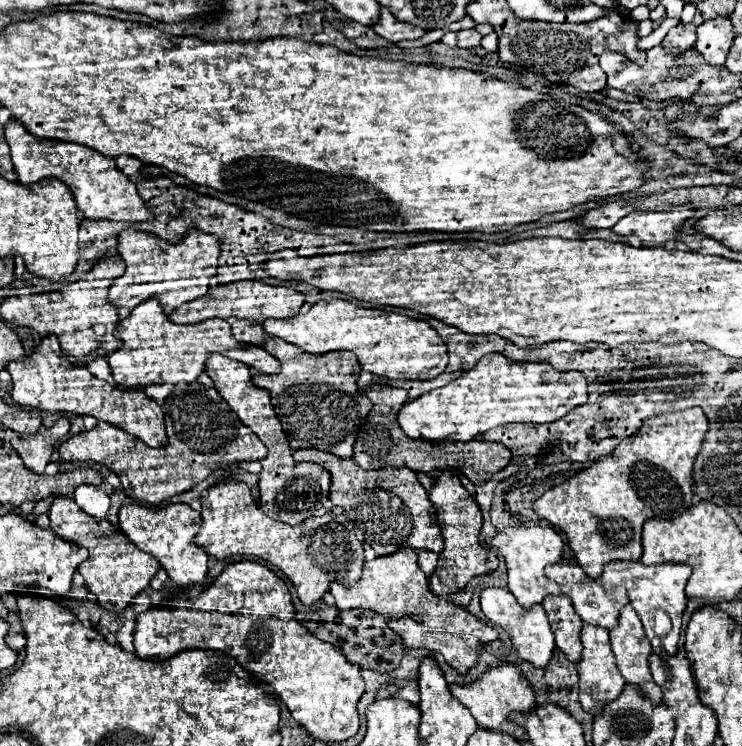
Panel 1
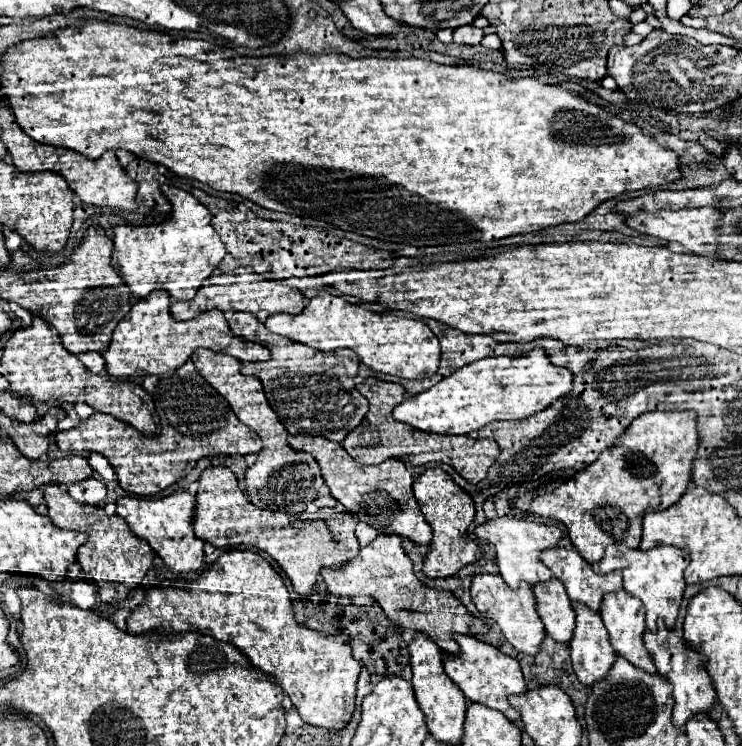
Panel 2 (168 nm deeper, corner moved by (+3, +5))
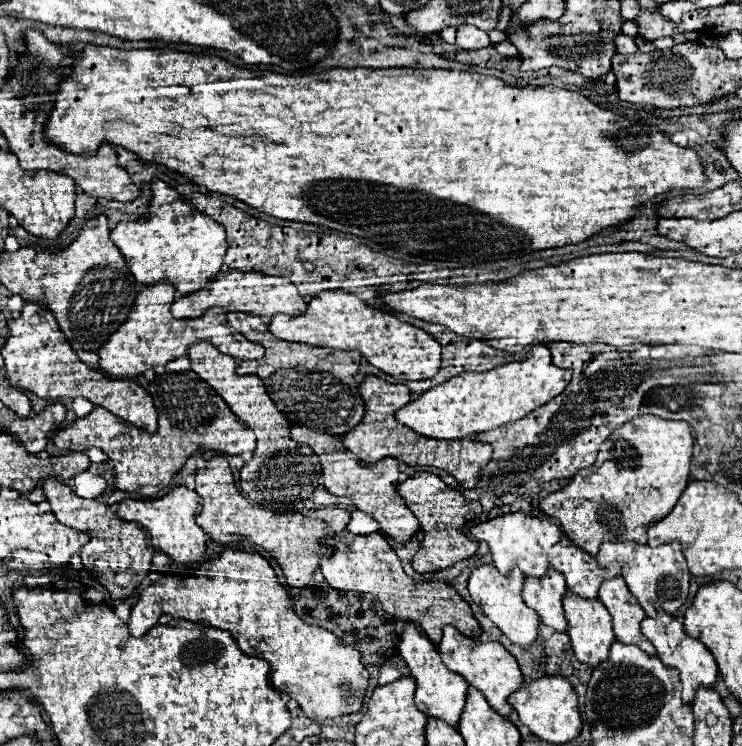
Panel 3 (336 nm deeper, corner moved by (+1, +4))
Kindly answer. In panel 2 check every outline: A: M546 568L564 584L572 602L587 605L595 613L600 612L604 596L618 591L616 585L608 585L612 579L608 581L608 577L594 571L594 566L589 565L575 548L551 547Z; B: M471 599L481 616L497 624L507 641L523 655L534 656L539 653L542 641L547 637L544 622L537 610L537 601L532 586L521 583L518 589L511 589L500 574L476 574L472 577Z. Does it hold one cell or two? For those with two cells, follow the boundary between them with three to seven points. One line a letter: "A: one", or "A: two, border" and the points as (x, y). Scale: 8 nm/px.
A: one
B: one

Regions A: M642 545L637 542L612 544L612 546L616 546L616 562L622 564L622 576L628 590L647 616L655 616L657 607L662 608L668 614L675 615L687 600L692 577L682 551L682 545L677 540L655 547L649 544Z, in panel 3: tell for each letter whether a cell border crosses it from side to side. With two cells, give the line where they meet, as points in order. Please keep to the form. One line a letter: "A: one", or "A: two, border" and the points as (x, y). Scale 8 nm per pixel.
A: one

